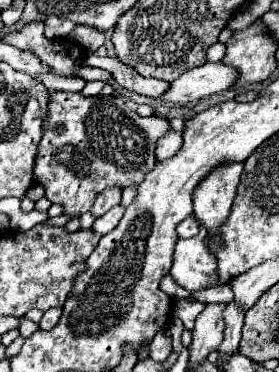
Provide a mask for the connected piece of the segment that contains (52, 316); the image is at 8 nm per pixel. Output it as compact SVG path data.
M48 309L40 321L40 329L52 329L62 315L62 309Z

